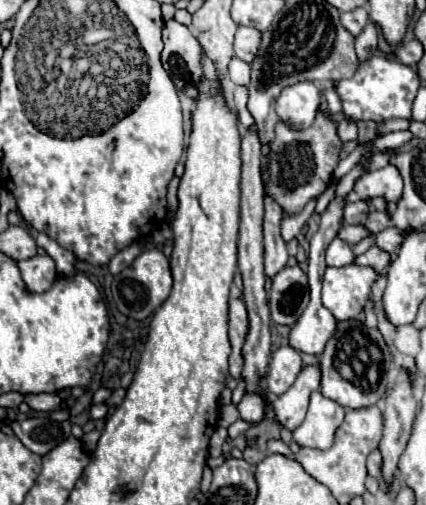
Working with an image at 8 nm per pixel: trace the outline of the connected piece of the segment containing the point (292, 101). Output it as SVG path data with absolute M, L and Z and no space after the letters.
M299 82L287 86L277 98L277 114L291 128L307 128L317 116L317 108L323 94L311 82Z

